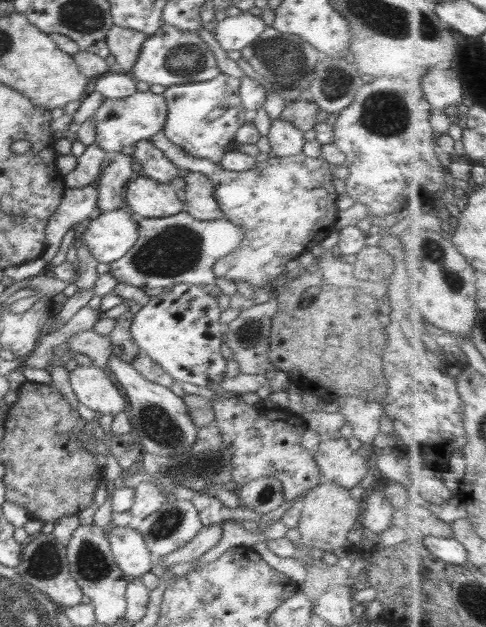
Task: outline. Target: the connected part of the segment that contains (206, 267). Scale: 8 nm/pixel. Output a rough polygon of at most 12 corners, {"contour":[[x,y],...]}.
{"contour":[[189,212],[137,216],[109,273],[146,291],[190,284],[215,298],[213,267],[245,231]]}

